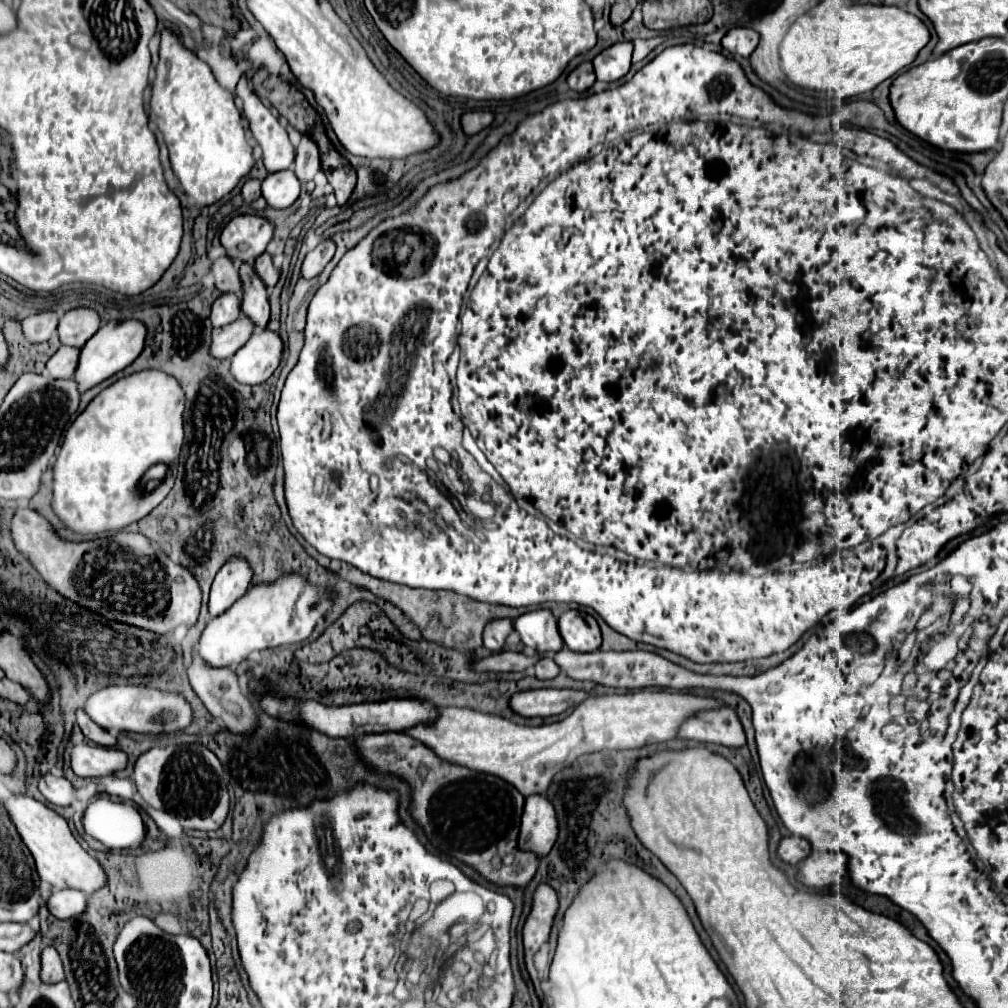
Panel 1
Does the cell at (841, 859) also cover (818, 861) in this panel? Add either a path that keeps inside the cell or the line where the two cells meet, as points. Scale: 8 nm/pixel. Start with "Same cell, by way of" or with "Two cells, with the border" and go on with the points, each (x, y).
Same cell, by way of (830, 867)

